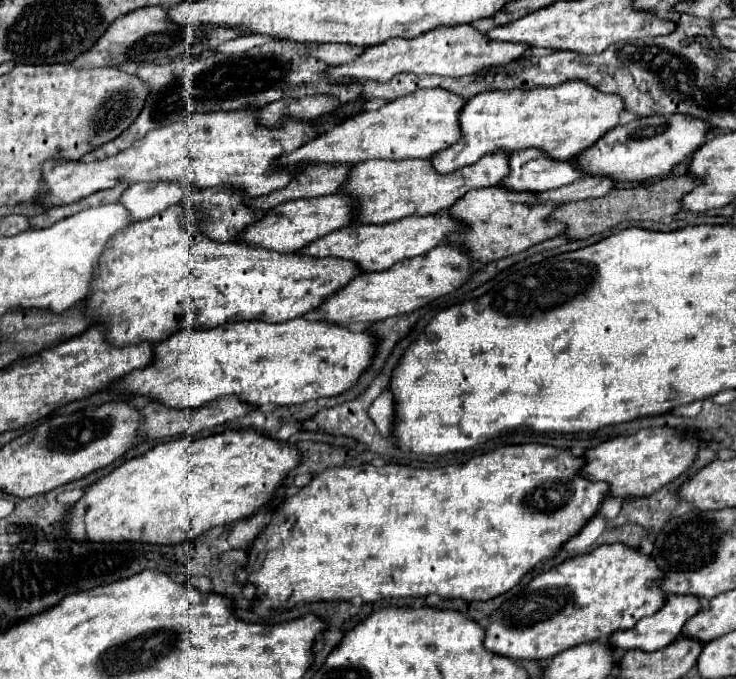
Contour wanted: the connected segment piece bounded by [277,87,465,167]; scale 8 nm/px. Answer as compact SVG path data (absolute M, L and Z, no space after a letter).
M419 89L411 95L385 103L377 111L365 111L335 125L331 131L303 143L291 153L283 153L277 165L299 163L333 163L333 165L357 165L367 159L427 159L437 151L457 143L459 137L459 111L465 99L453 95L447 89Z

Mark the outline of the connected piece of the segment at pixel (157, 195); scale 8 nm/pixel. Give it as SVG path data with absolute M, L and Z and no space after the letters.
M135 183L129 189L125 189L119 203L129 211L131 221L143 221L143 219L149 219L149 217L165 211L169 205L177 205L185 193L187 193L187 189L181 189L173 183Z

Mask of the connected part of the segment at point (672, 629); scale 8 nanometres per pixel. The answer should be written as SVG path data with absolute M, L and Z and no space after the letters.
M665 597L665 605L651 617L643 617L635 629L617 631L609 637L609 647L613 653L623 653L629 649L657 651L663 645L675 641L689 617L701 609L697 597Z

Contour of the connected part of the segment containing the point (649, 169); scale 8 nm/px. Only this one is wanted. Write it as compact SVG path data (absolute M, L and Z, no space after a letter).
M653 115L641 117L625 125L617 125L609 129L597 143L589 149L581 151L571 159L585 175L609 177L615 183L643 183L651 179L659 179L669 173L673 165L689 159L695 149L705 141L709 127L685 115Z

